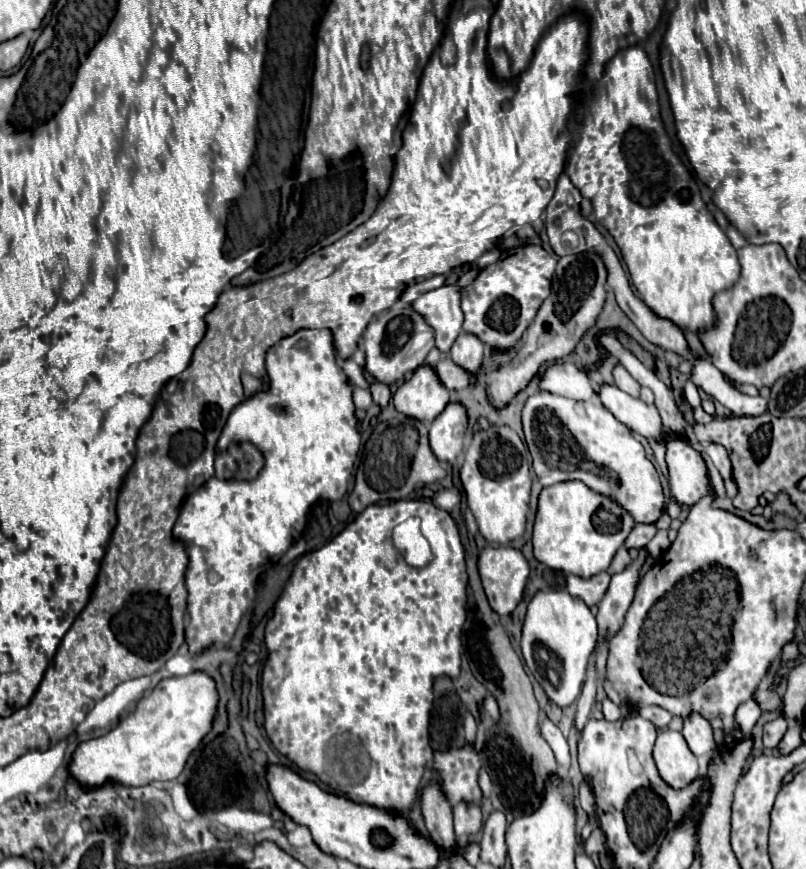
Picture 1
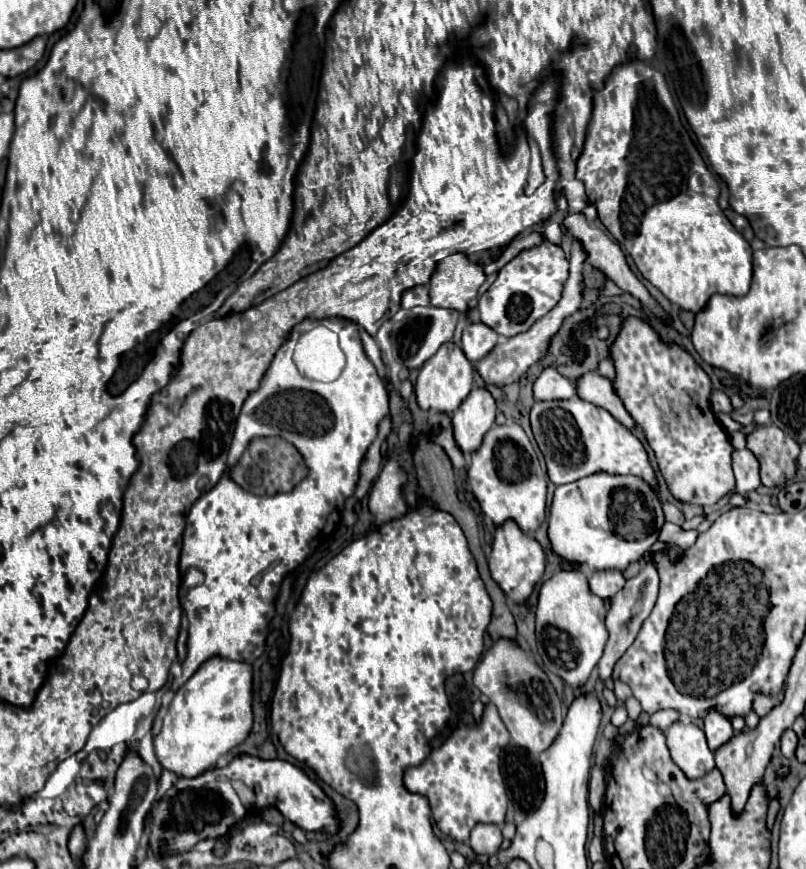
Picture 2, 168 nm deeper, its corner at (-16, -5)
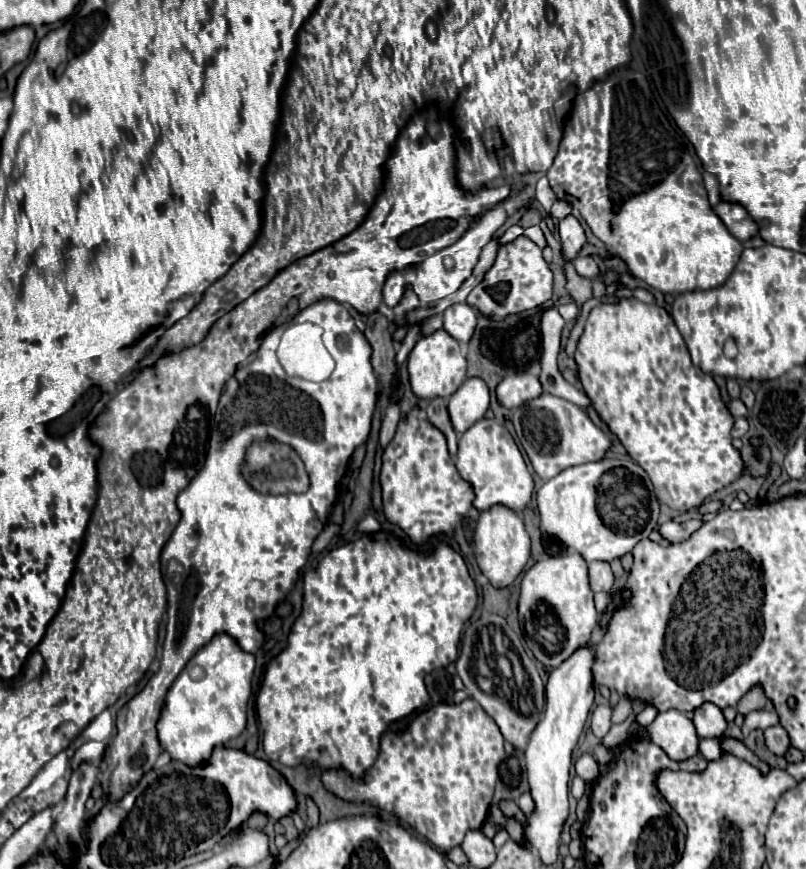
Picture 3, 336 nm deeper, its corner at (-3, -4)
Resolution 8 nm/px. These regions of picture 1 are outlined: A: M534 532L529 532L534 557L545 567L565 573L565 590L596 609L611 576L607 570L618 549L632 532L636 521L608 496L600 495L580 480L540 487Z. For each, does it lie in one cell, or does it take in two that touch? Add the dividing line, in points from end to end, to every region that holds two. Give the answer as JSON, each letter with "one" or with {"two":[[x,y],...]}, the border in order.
{"A":{"two":[[606,571],[599,571],[586,578],[571,572],[566,575]]}}

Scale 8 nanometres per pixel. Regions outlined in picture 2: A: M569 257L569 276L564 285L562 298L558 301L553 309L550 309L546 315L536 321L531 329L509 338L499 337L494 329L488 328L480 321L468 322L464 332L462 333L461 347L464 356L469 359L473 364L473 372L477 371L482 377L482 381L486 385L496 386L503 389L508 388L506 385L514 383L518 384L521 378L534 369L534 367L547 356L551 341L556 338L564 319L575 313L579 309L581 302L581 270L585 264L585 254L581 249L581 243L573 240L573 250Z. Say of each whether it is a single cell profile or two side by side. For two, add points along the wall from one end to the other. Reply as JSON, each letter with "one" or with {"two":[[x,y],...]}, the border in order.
{"A":{"two":[[500,337],[495,346],[479,362]]}}

